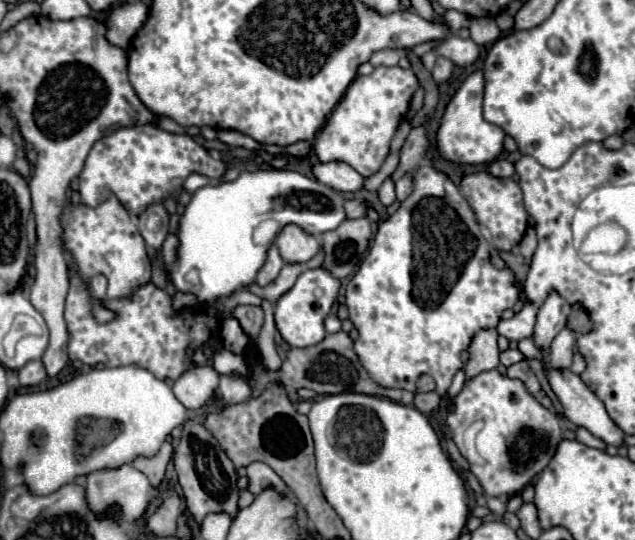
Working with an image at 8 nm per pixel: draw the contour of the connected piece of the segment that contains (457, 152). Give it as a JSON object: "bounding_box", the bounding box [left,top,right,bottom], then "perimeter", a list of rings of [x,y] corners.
{"bounding_box":[437,69,505,165],"perimeter":[[[479,69],[473,71],[451,97],[445,115],[441,119],[441,127],[437,131],[437,147],[445,159],[463,165],[487,165],[487,161],[493,161],[501,153],[505,131],[483,119],[481,113],[483,91],[485,91],[485,75]]]}

